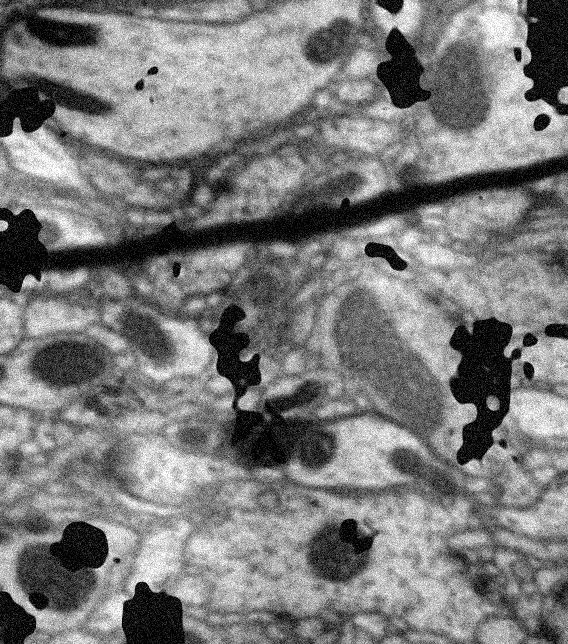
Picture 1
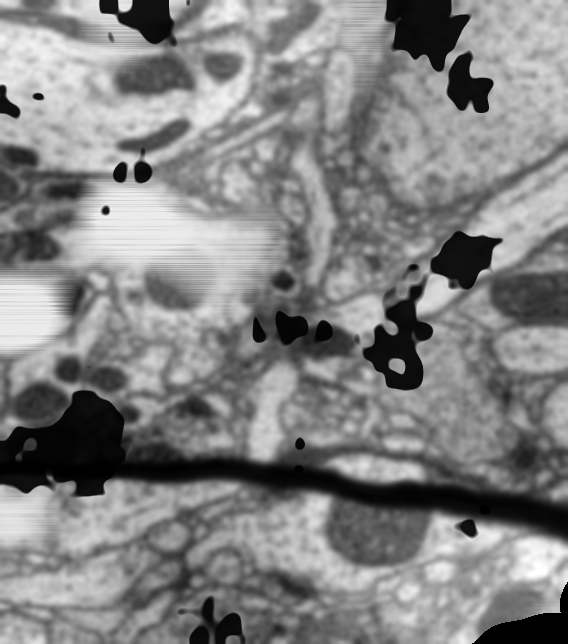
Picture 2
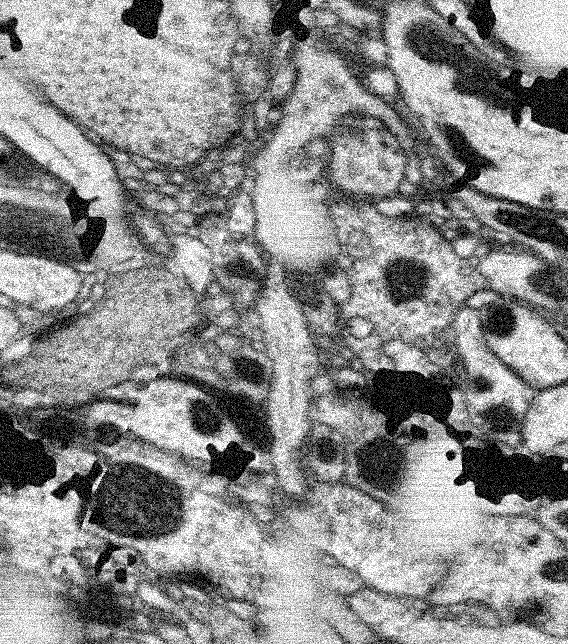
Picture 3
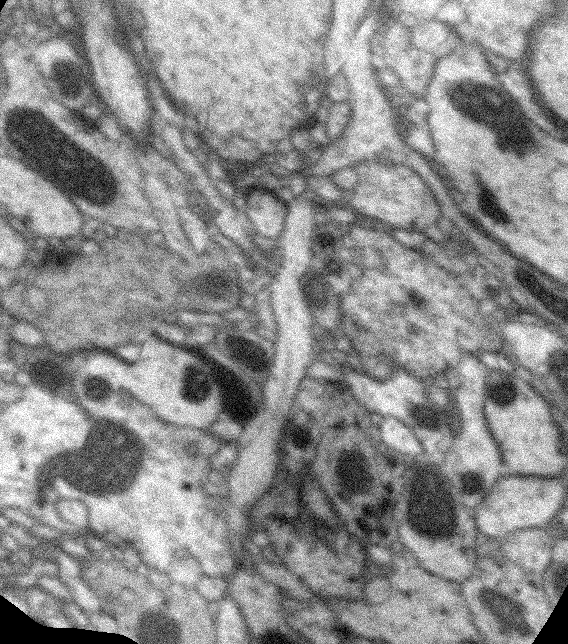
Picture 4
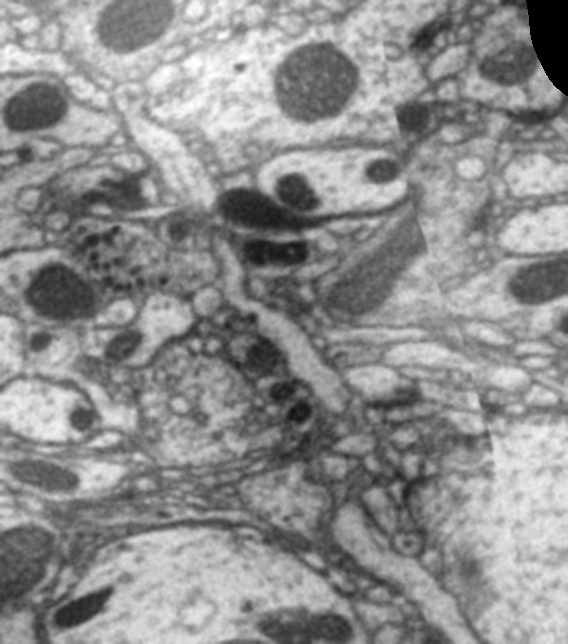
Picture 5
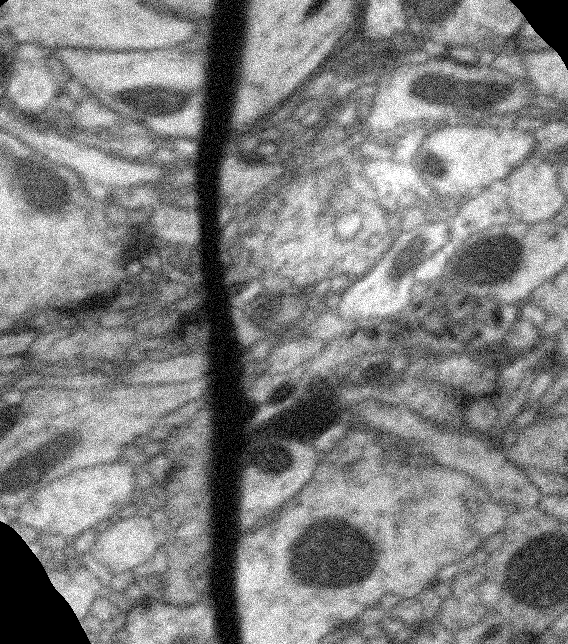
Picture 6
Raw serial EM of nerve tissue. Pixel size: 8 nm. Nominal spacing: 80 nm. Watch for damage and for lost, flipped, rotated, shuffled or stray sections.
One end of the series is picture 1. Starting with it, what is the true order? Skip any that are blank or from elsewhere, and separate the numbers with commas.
1, 6, 5, 4, 3, 2

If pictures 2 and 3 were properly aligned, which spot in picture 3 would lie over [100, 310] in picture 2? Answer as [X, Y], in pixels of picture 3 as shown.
[466, 324]

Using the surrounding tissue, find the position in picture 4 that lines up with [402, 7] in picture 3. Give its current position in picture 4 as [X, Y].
[458, 74]

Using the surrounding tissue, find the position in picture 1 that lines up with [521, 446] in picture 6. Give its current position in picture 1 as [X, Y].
[122, 536]

